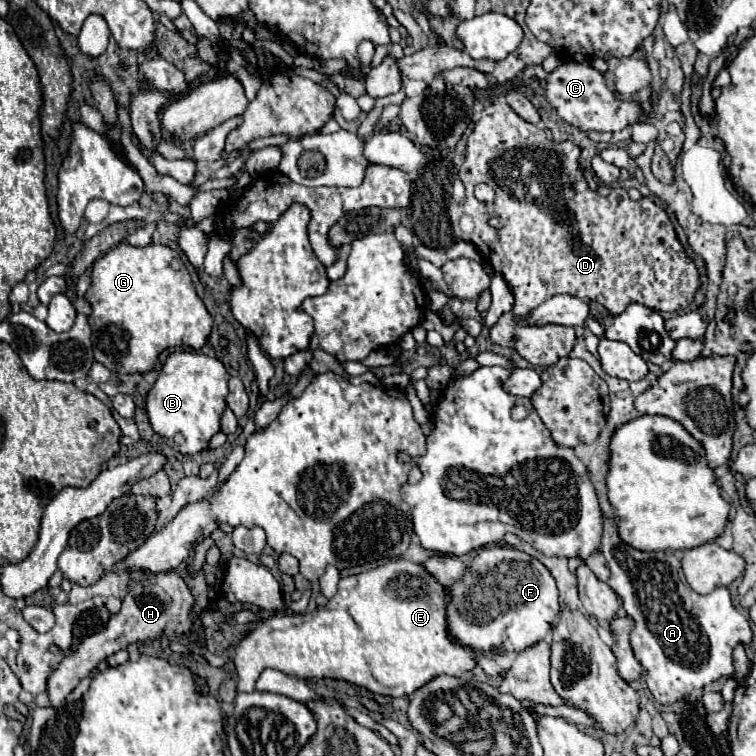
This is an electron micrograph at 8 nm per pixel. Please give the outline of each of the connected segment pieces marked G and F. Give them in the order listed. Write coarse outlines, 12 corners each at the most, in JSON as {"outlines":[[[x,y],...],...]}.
{"outlines":[[[119,243],[91,269],[93,355],[145,373],[213,319],[179,255]],[[489,545],[447,587],[451,639],[487,655],[559,615],[543,563]]]}

